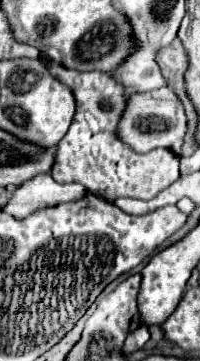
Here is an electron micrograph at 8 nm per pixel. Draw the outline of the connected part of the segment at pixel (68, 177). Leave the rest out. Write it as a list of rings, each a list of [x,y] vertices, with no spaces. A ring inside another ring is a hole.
[[[48,63],[48,71],[60,83],[70,87],[76,97],[74,121],[64,139],[58,143],[56,161],[52,167],[52,177],[58,183],[80,183],[88,191],[100,193],[114,201],[118,197],[152,199],[156,197],[156,193],[164,191],[170,185],[170,181],[176,181],[180,177],[180,157],[171,150],[158,148],[146,155],[140,155],[118,139],[116,123],[124,111],[126,95],[124,87],[116,83],[110,73],[80,73],[56,63]],[[112,97],[114,107],[118,107],[116,117],[112,117]],[[102,105],[108,105],[108,109],[104,109]]]

